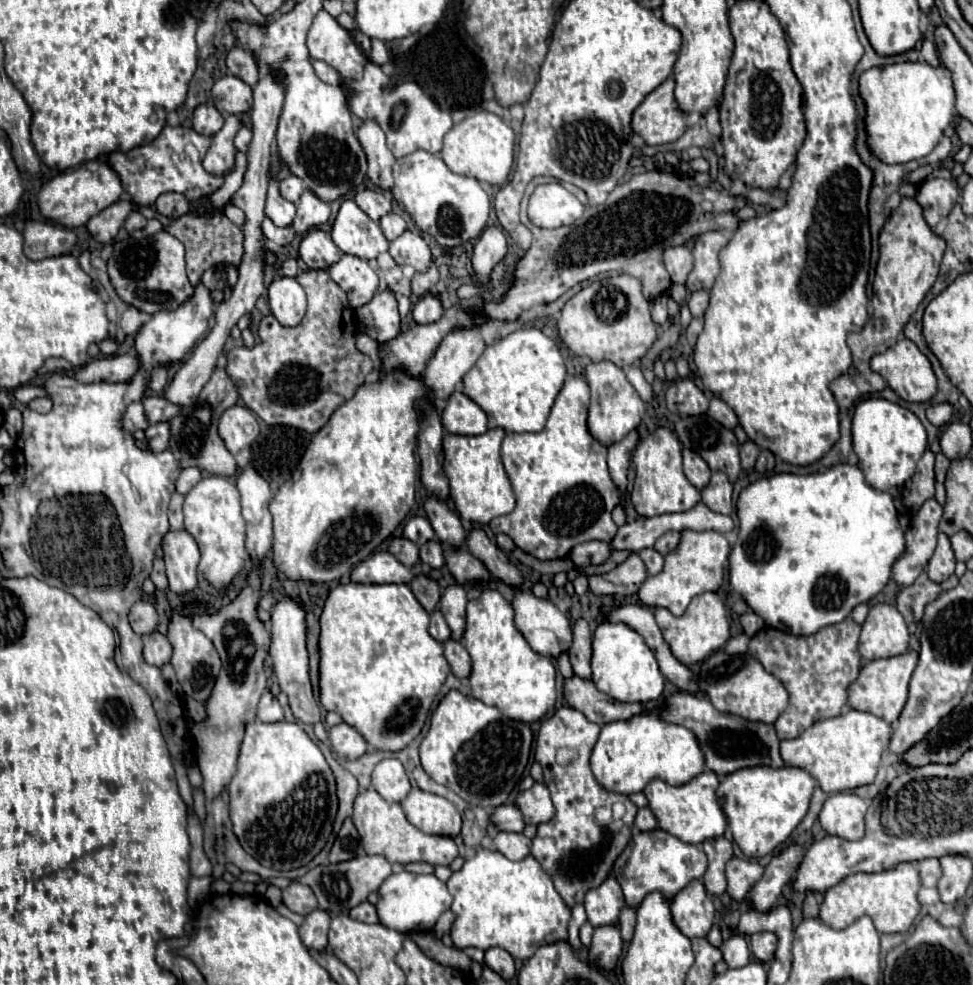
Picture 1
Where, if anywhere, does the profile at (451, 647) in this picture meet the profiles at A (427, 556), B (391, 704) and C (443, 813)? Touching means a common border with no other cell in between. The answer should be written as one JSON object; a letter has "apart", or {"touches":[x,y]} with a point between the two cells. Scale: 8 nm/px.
{"A":"apart","B":{"touches":[446,659]},"C":"apart"}

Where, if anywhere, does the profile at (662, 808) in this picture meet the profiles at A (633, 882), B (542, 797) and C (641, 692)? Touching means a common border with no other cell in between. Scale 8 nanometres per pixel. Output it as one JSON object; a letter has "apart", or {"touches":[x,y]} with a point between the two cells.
{"A":{"touches":[678,837]},"B":"apart","C":"apart"}

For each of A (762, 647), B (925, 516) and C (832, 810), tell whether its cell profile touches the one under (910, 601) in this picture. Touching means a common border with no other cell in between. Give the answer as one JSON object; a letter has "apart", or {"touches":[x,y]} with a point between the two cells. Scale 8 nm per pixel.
{"A":"apart","B":{"touches":[913,581]},"C":"apart"}

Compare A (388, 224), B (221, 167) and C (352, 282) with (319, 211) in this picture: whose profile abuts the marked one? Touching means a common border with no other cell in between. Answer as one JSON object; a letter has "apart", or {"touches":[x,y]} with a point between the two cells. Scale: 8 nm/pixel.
{"A":"apart","B":"apart","C":"apart"}

